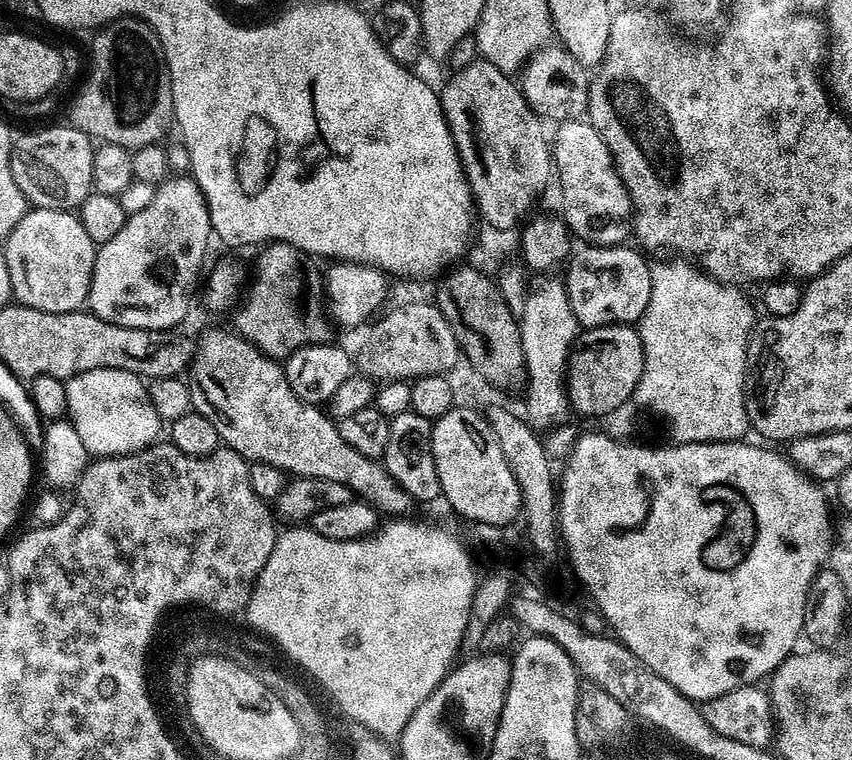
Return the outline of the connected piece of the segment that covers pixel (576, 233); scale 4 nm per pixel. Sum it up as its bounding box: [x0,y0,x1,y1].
[550,119,634,248]

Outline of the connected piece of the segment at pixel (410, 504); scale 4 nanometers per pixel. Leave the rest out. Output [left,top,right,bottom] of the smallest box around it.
[190,328,414,518]

